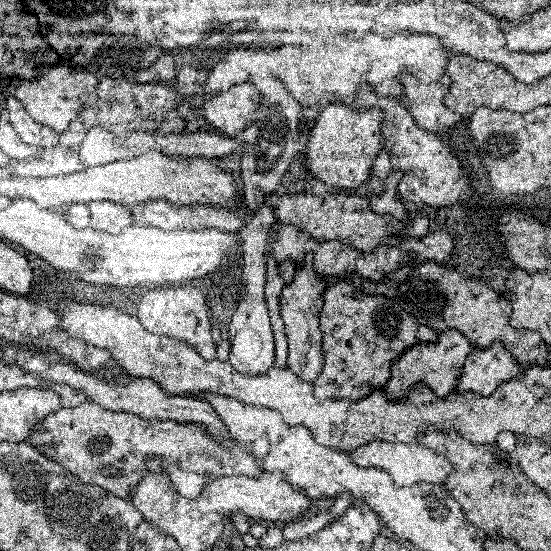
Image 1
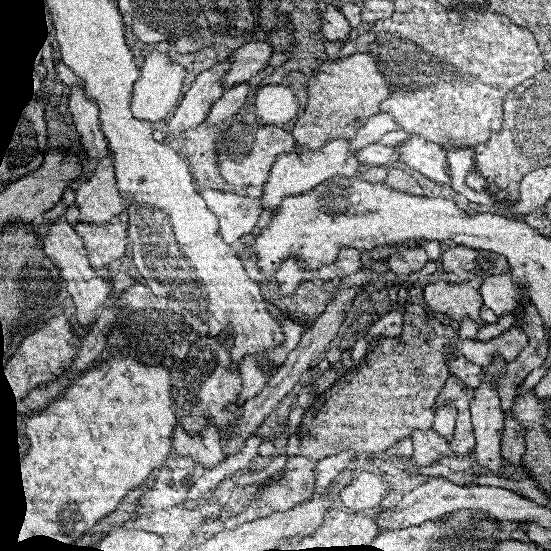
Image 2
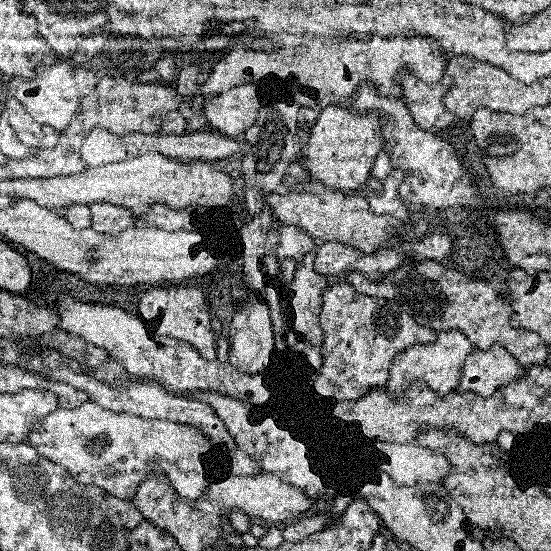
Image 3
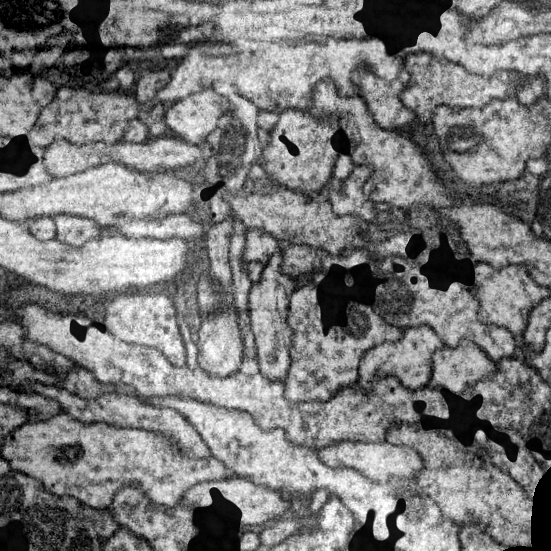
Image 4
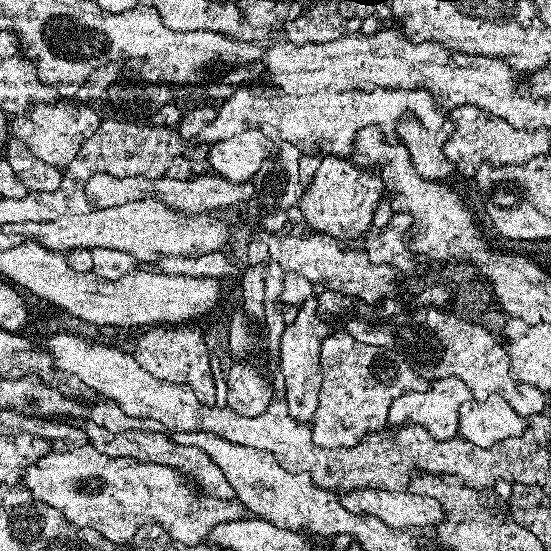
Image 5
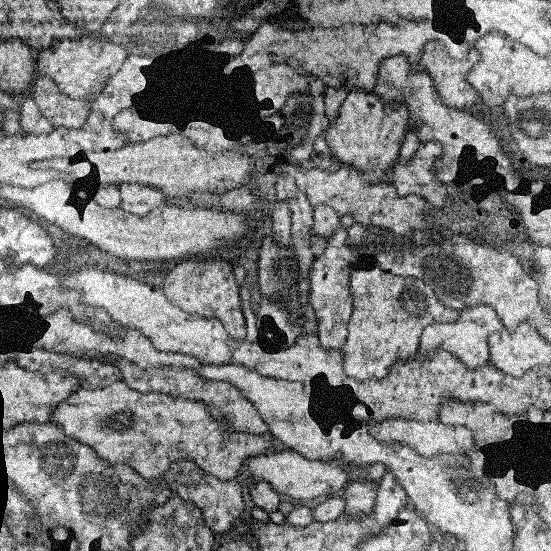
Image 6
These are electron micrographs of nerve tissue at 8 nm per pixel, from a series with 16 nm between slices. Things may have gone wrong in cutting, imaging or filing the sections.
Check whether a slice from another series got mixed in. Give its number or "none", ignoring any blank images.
2

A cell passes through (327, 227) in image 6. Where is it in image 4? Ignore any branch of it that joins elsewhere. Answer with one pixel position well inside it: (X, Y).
(261, 246)

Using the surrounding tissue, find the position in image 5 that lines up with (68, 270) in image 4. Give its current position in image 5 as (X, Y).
(102, 302)

